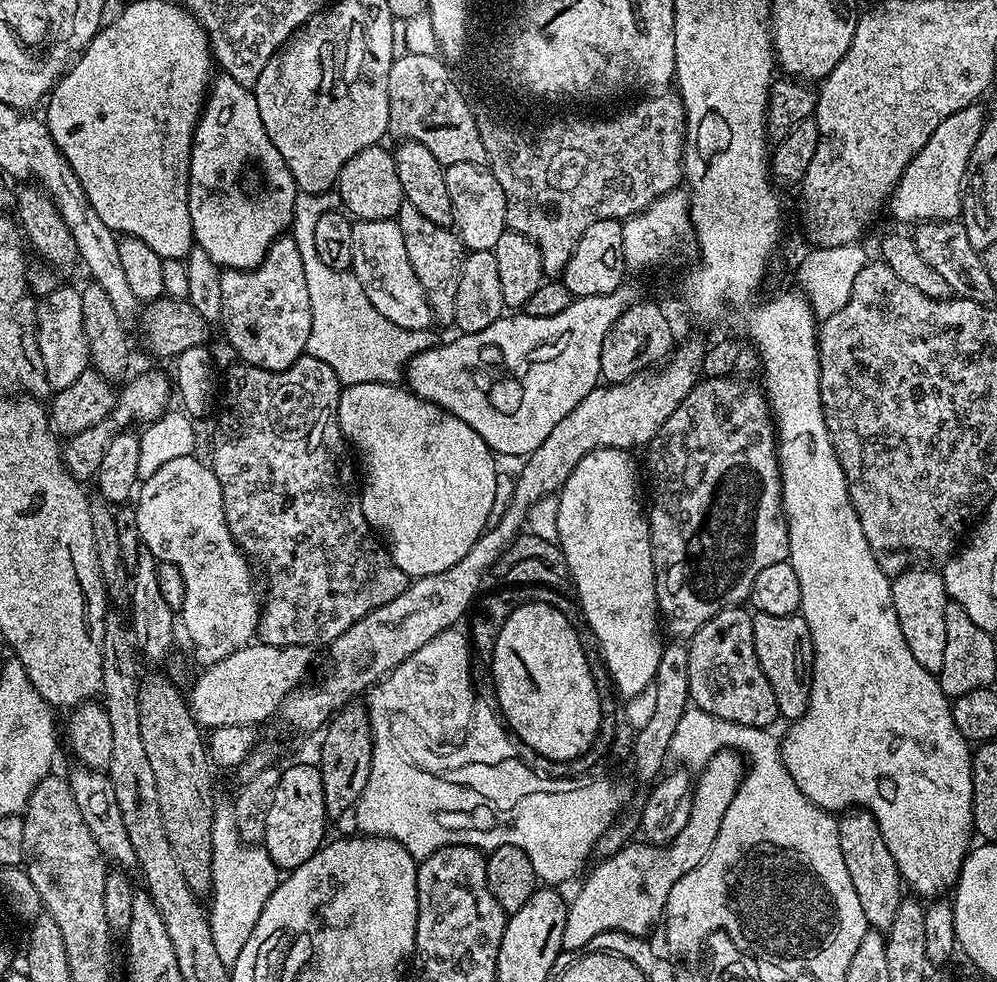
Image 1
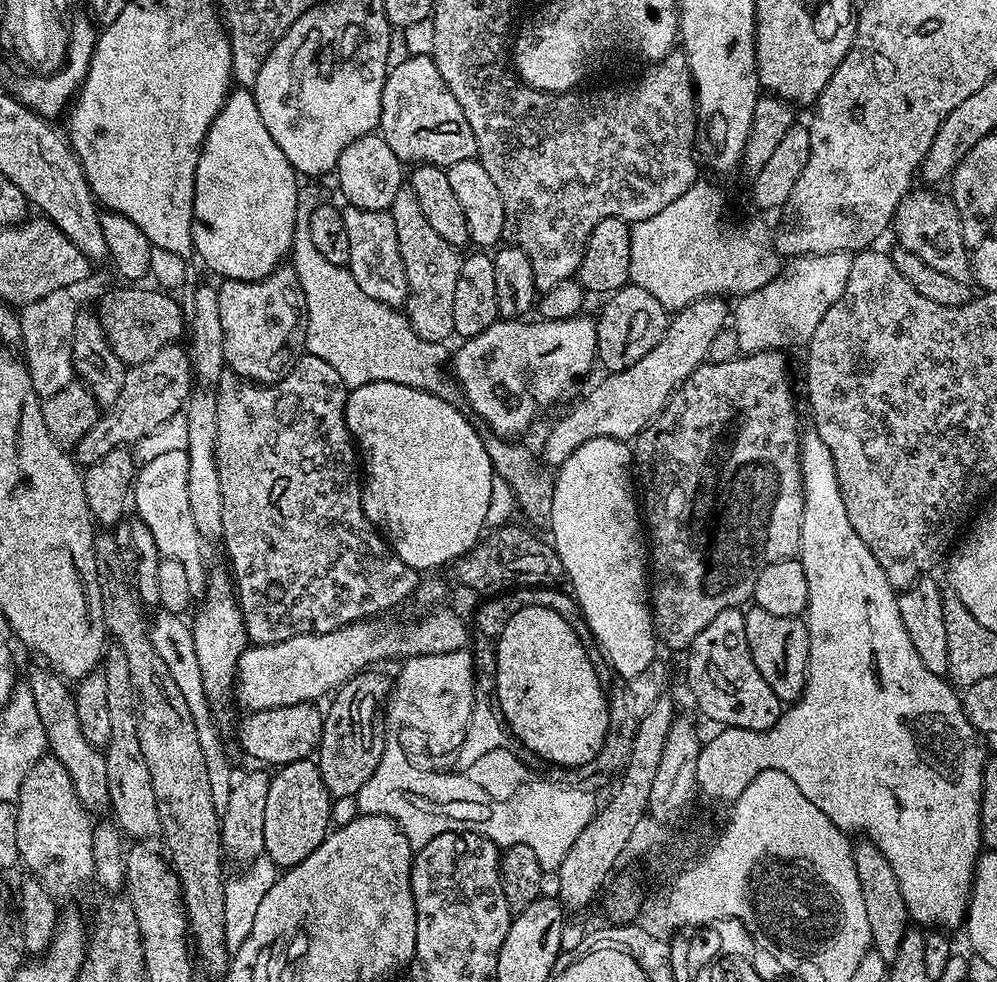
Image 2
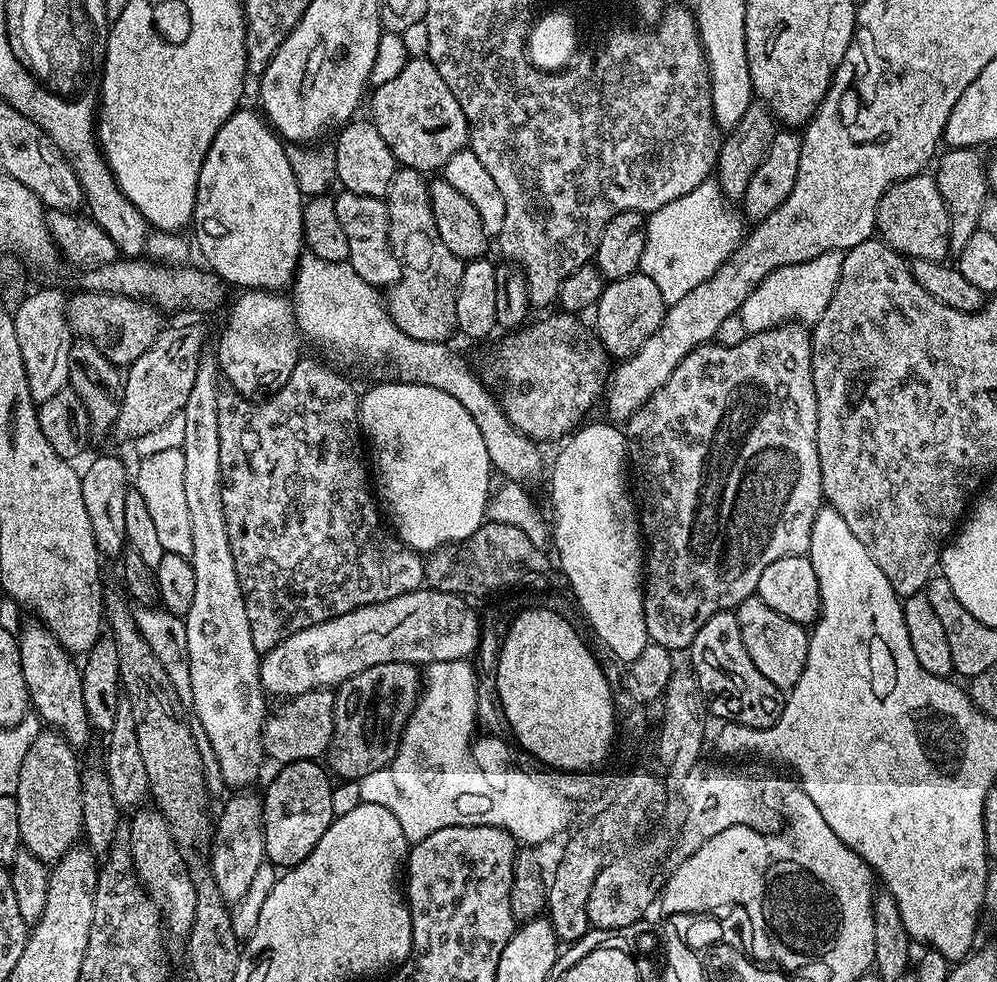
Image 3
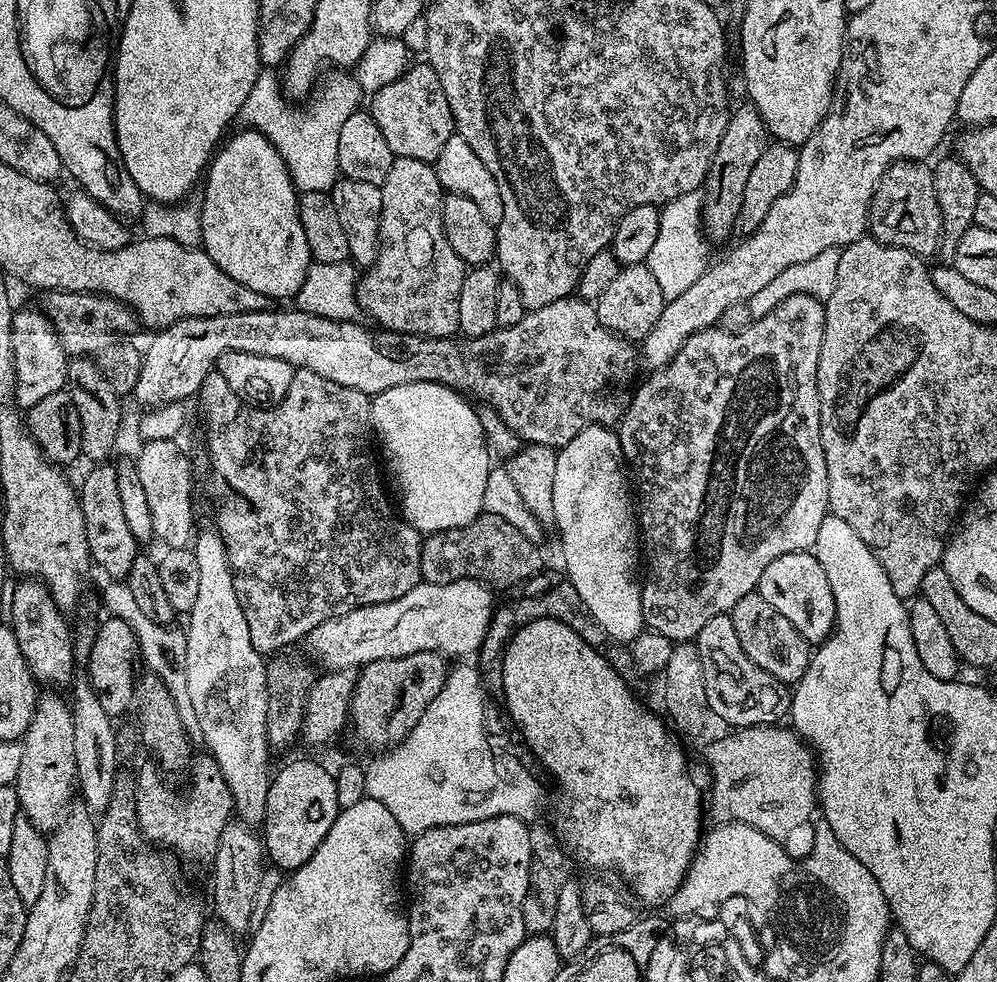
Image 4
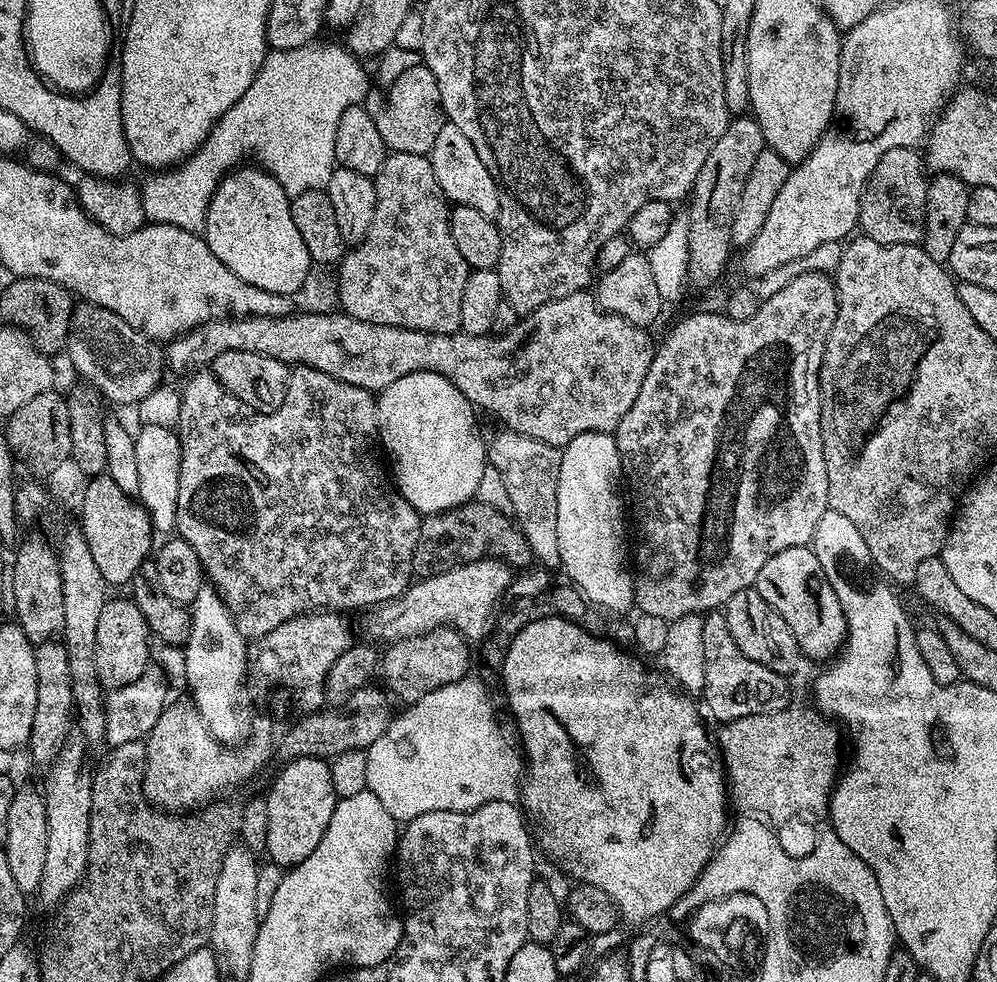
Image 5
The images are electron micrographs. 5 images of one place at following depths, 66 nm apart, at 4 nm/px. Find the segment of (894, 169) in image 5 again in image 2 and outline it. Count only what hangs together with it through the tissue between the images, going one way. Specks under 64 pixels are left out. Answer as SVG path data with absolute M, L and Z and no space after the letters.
M910 190L898 202L896 212L893 213L890 223L891 231L893 233L896 231L895 243L910 254L918 254L918 258L922 258L922 262L926 262L926 266L934 266L934 270L938 270L941 274L947 274L949 278L958 278L958 282L968 284L969 281L972 280L972 257L970 250L964 245L960 215L956 213L951 203L944 201L943 204L943 202L932 193L935 191L924 191L928 192Z

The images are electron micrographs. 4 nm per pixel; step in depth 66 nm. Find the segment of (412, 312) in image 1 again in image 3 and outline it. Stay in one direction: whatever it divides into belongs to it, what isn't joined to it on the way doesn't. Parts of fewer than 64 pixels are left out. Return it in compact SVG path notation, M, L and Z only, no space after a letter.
M341 191L335 197L338 210L338 222L342 222L342 230L350 242L350 254L347 263L358 270L358 278L373 286L391 286L400 279L402 267L400 257L392 246L392 233L388 226L388 205L379 196L354 194Z

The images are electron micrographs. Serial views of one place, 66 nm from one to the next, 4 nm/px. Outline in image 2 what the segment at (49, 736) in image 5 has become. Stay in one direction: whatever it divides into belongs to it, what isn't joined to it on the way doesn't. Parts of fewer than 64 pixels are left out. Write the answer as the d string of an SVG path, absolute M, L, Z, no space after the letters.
M46 754L42 757L35 766L30 770L30 774L26 774L26 778L20 787L20 794L15 801L16 813L18 814L18 850L20 851L20 864L23 867L28 867L33 877L39 880L40 885L53 896L58 902L68 900L80 887L83 886L87 880L91 881L94 877L94 838L92 837L92 830L94 827L93 817L82 806L82 802L78 802L78 794L74 790L74 782L70 782L70 774L66 772L66 766L58 760L58 758L51 754Z

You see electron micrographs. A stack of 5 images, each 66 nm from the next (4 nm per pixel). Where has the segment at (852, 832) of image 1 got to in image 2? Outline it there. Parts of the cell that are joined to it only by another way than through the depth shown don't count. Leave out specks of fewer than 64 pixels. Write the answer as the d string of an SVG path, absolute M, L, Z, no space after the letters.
M867 842L857 843L852 849L854 866L858 870L858 880L862 882L862 898L866 905L866 918L870 922L871 951L876 952L883 960L891 962L898 954L898 946L902 946L902 938L910 927L910 917L906 910L906 902L902 898L902 890L898 890L898 878L890 867L890 862L878 850L878 846Z

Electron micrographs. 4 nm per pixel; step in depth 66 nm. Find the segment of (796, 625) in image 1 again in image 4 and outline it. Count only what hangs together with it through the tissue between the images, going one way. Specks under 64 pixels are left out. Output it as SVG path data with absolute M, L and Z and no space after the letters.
M755 591L746 594L746 598L738 598L730 615L738 642L742 642L742 650L746 650L750 662L783 684L795 686L800 683L802 674L806 674L808 669L810 645L794 626L790 626L790 621L783 614L778 614L778 610L774 610L774 606L770 606L770 602L766 602L759 591Z

